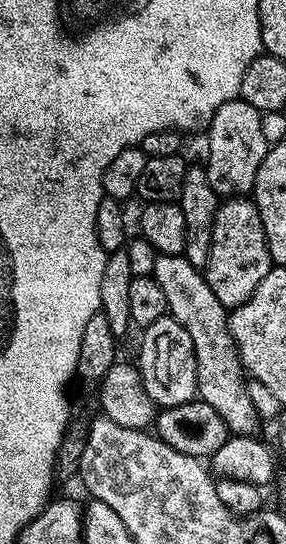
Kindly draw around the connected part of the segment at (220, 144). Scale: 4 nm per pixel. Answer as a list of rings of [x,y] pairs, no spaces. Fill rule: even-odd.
[[[236,99],[217,107],[217,115],[213,115],[211,124],[207,126],[205,168],[209,183],[220,198],[230,199],[250,194],[254,190],[261,159],[265,159],[269,148],[265,134],[261,131],[262,118],[263,114],[257,111],[257,107]]]

